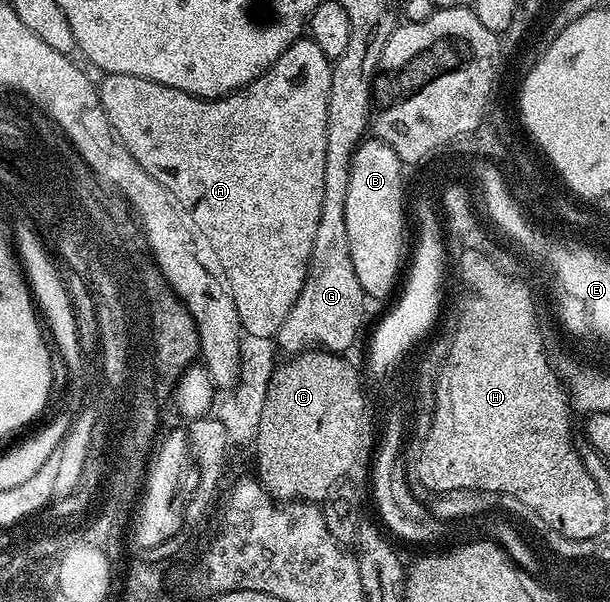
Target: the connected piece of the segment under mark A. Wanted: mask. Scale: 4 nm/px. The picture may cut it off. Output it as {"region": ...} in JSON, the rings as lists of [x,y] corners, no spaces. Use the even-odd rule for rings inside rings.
{"region":[[[300,37],[261,77],[221,99],[197,99],[180,89],[172,89],[168,85],[131,75],[106,75],[103,83],[97,84],[102,108],[118,140],[130,150],[132,157],[136,157],[140,166],[152,177],[156,177],[156,181],[160,181],[160,185],[164,185],[164,189],[168,189],[168,193],[176,197],[178,204],[186,208],[194,222],[195,232],[208,237],[212,249],[216,249],[216,257],[220,257],[220,265],[224,265],[224,277],[228,277],[232,301],[236,301],[236,313],[240,313],[245,334],[274,339],[280,325],[284,325],[284,317],[288,317],[296,297],[300,297],[300,289],[306,280],[312,240],[316,237],[316,225],[320,222],[320,205],[324,205],[324,149],[328,129],[328,97],[332,85],[331,70],[332,61],[326,56],[324,49],[320,49],[314,39]]]}

